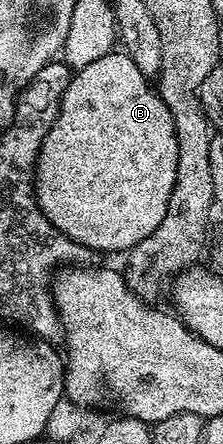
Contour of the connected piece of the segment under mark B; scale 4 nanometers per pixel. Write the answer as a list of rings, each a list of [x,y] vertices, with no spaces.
[[[112,50],[90,65],[76,69],[62,94],[61,109],[37,157],[35,185],[38,206],[55,229],[94,254],[128,253],[130,248],[143,242],[159,222],[163,222],[167,202],[171,202],[179,162],[175,122],[160,91],[149,84],[152,84],[150,77],[145,76],[122,50]]]

